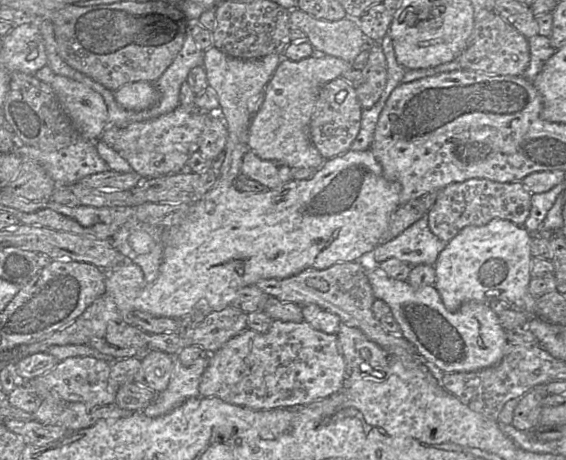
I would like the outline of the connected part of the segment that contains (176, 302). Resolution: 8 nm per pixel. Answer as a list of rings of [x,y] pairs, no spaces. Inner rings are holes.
[[[212,45],[204,51],[203,60],[208,86],[215,90],[218,97],[217,112],[227,127],[227,140],[220,154],[220,176],[200,200],[190,204],[187,215],[180,223],[163,228],[163,258],[158,277],[153,282],[146,282],[141,267],[130,260],[105,271],[105,292],[80,316],[90,323],[95,337],[104,336],[110,322],[122,322],[130,311],[138,310],[177,320],[195,310],[220,311],[230,306],[238,290],[254,285],[260,279],[287,278],[306,269],[323,270],[336,263],[357,261],[379,244],[391,215],[400,206],[401,185],[383,176],[382,167],[370,148],[364,151],[348,150],[326,160],[310,179],[290,180],[277,189],[261,193],[237,190],[235,180],[240,174],[243,156],[249,150],[248,133],[253,117],[250,103],[265,88],[283,60],[283,54],[239,59]]]

